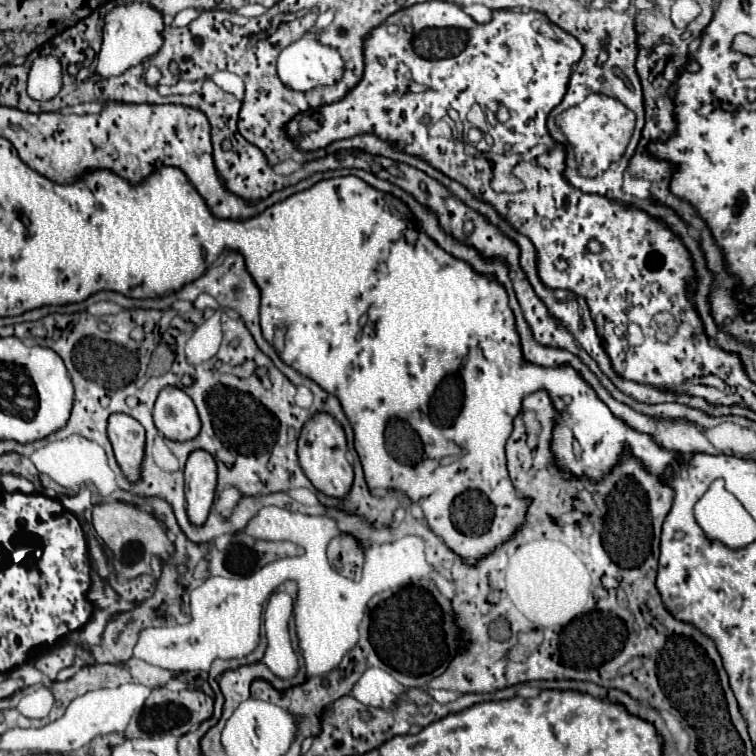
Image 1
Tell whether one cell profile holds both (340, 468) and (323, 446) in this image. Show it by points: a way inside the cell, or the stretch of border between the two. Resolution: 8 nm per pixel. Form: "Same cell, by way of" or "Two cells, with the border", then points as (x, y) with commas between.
Same cell, by way of (330, 459)

